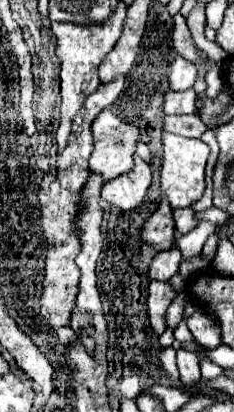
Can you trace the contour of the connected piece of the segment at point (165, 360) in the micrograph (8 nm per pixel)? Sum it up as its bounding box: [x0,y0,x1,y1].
[161,347,179,383]

